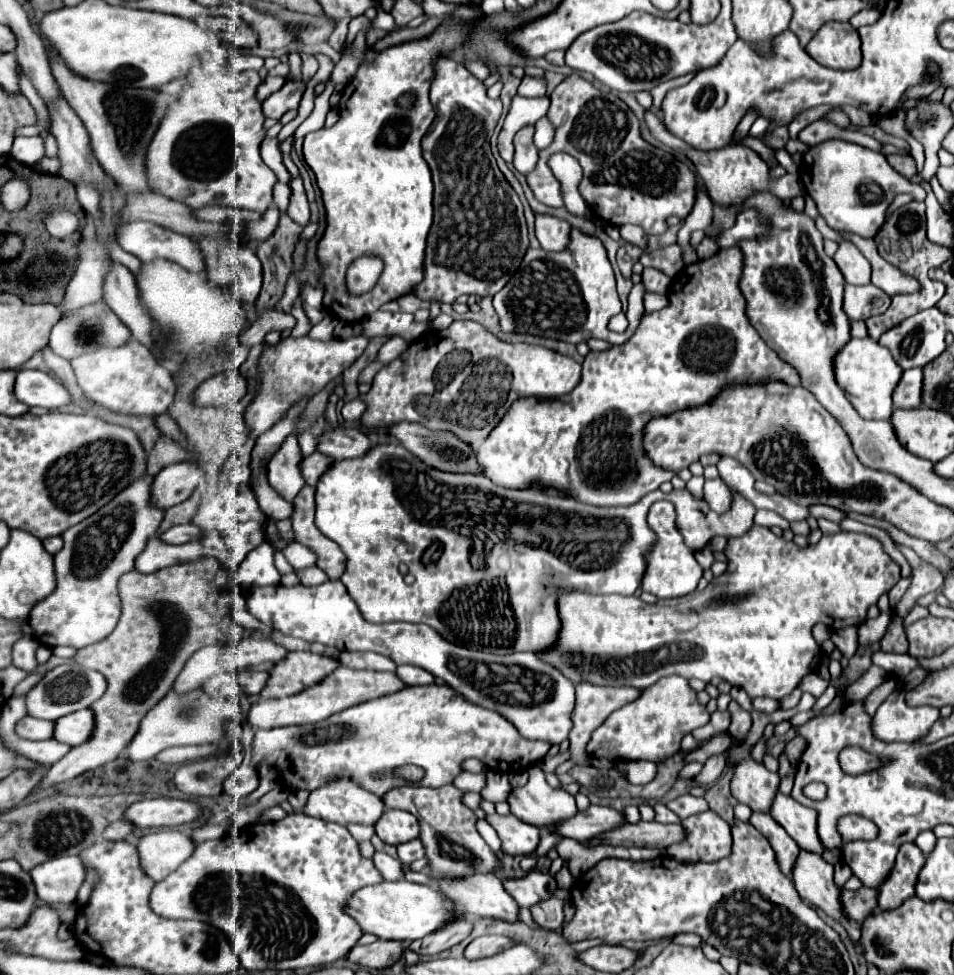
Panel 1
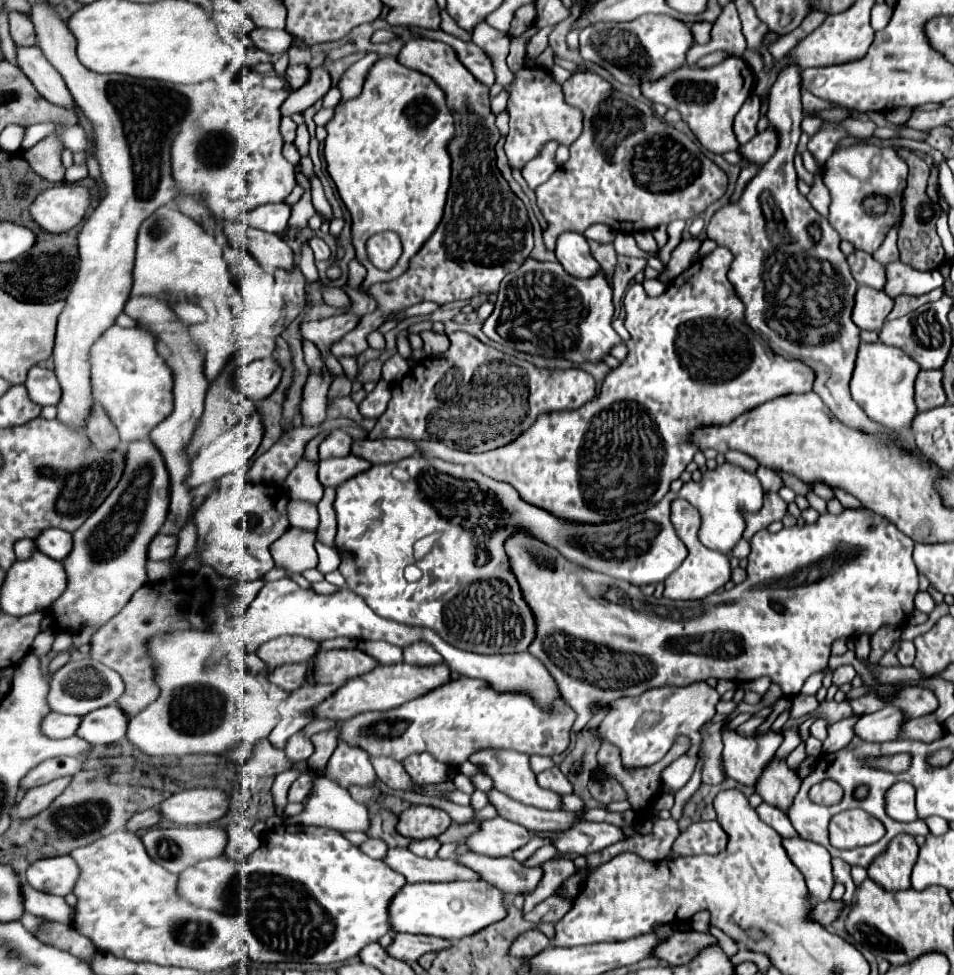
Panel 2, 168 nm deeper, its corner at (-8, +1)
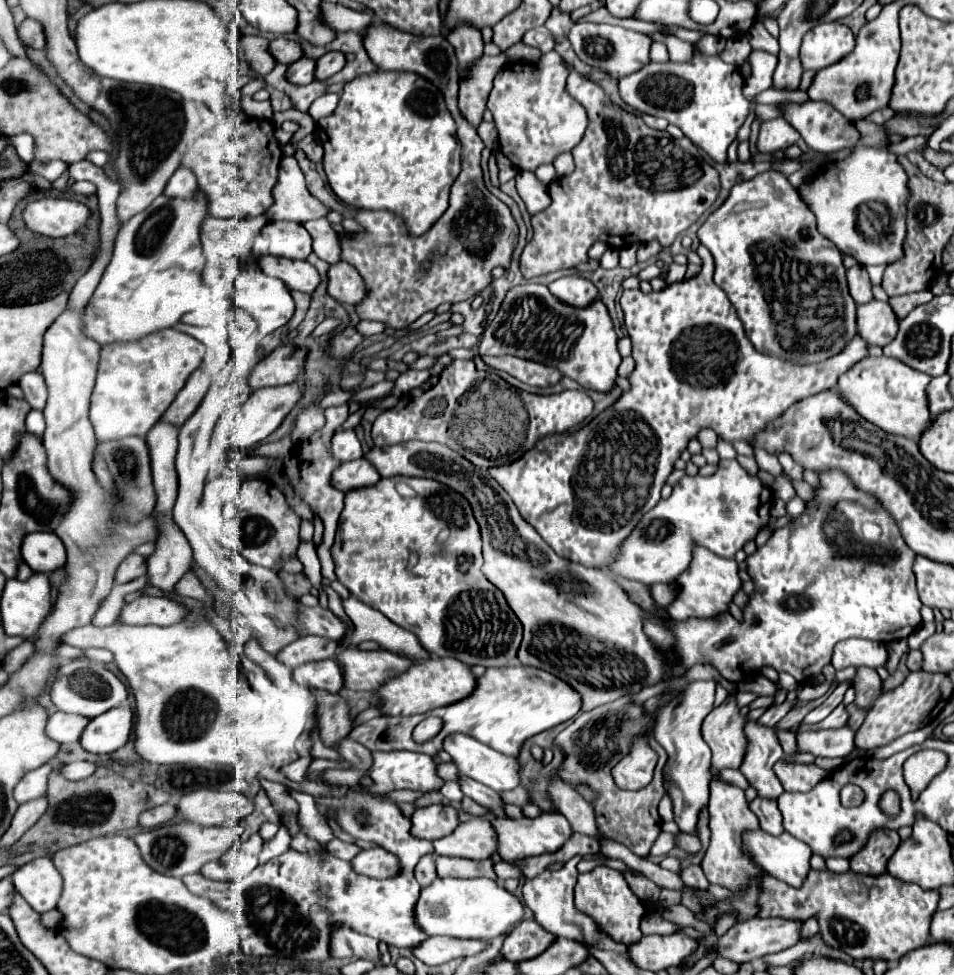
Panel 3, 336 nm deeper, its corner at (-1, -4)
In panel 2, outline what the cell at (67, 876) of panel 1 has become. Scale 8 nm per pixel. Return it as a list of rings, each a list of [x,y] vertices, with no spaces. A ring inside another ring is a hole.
[[[69,855],[51,857],[29,865],[25,877],[33,889],[65,897],[73,893],[73,887],[79,879],[79,867]]]

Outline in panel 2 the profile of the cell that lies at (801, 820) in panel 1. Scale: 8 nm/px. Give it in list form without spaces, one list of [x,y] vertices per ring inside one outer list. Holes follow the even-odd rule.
[[[775,759],[773,765],[769,765],[769,769],[761,775],[761,781],[757,783],[757,793],[763,797],[765,803],[787,813],[793,805],[799,785],[799,777],[787,767],[787,763]]]

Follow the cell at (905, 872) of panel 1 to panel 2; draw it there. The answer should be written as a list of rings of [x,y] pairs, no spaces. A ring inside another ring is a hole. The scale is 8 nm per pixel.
[[[897,835],[883,857],[877,857],[867,869],[869,877],[887,891],[911,889],[911,871],[919,855],[919,845],[913,837]]]

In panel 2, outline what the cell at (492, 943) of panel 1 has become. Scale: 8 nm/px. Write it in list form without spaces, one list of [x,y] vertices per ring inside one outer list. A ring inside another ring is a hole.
[[[531,929],[521,933],[509,947],[509,955],[523,959],[523,957],[531,957],[535,953],[539,953],[541,949],[545,949],[549,945],[549,939],[539,931],[539,929]]]

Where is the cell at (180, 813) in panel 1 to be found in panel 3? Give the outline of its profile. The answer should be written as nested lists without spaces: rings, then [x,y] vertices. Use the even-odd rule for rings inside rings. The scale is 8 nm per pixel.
[[[200,788],[178,802],[178,812],[202,826],[222,826],[228,822],[240,822],[254,812],[254,800],[242,792],[222,792]]]

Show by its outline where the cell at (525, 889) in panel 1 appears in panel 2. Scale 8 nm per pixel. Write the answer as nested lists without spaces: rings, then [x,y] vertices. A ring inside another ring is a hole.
[[[467,853],[457,857],[463,865],[475,869],[485,881],[501,889],[505,895],[533,893],[541,881],[541,867],[525,867],[513,857],[485,857],[479,853]]]

